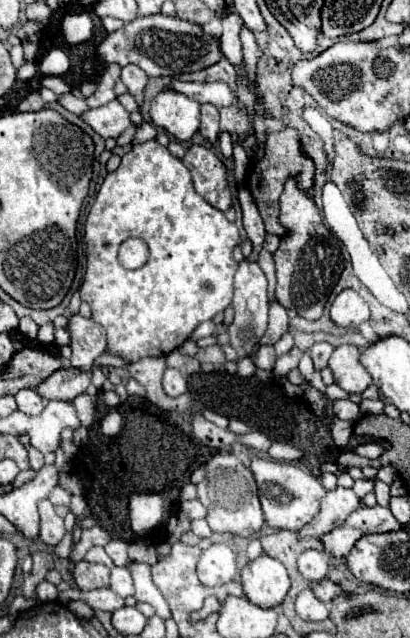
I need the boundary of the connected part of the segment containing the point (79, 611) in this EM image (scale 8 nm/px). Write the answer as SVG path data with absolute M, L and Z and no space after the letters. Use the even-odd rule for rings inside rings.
M70 601L70 603L68 603L68 609L70 609L76 617L86 617L86 619L92 619L92 617L94 617L92 607L90 607L88 603L84 603L84 601Z

